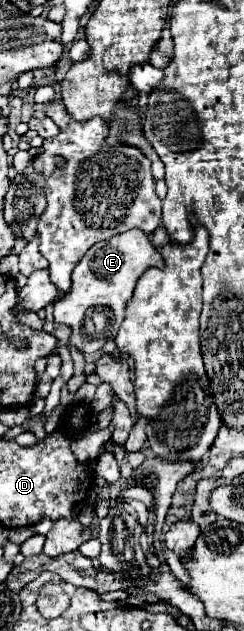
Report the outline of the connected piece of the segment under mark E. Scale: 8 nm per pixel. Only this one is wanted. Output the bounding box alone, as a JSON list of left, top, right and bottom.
[52,228,164,356]

